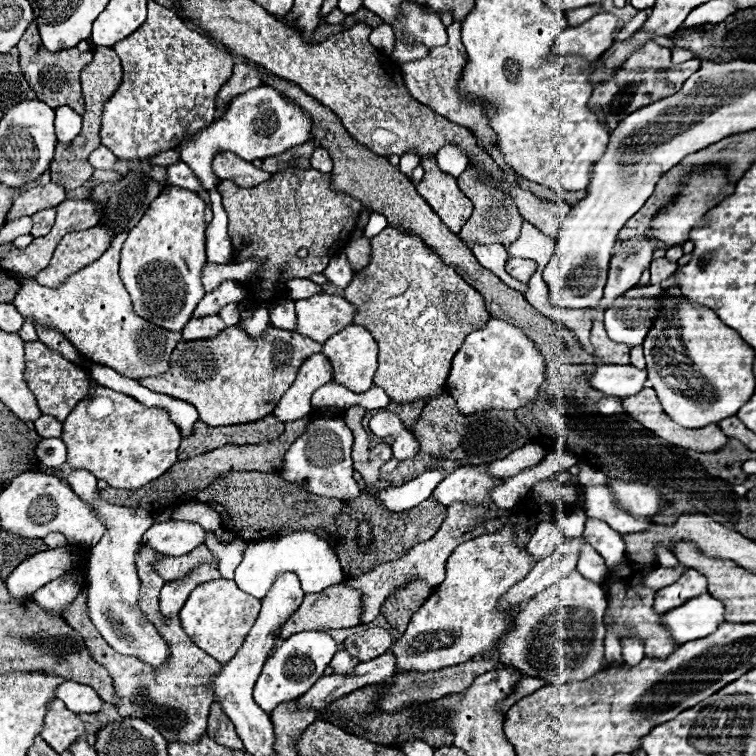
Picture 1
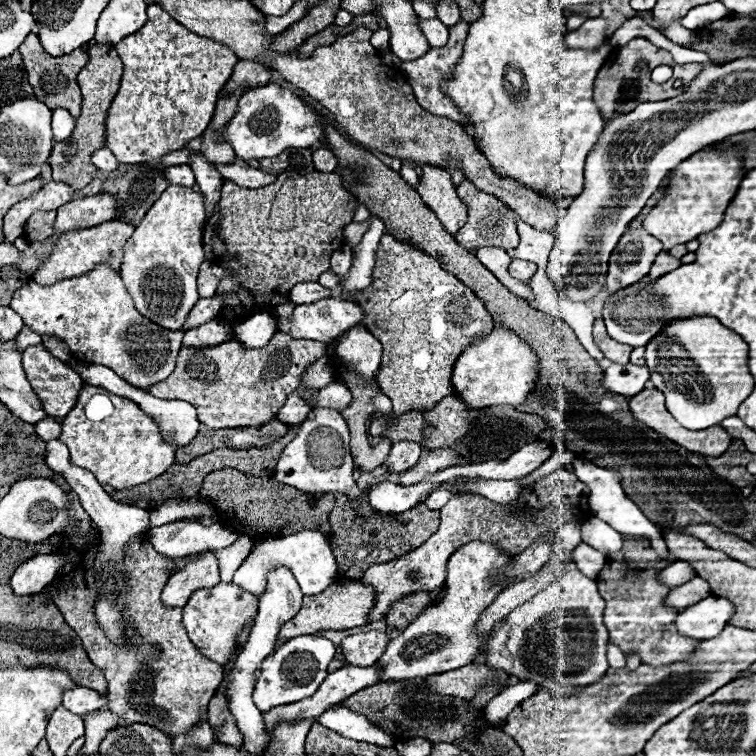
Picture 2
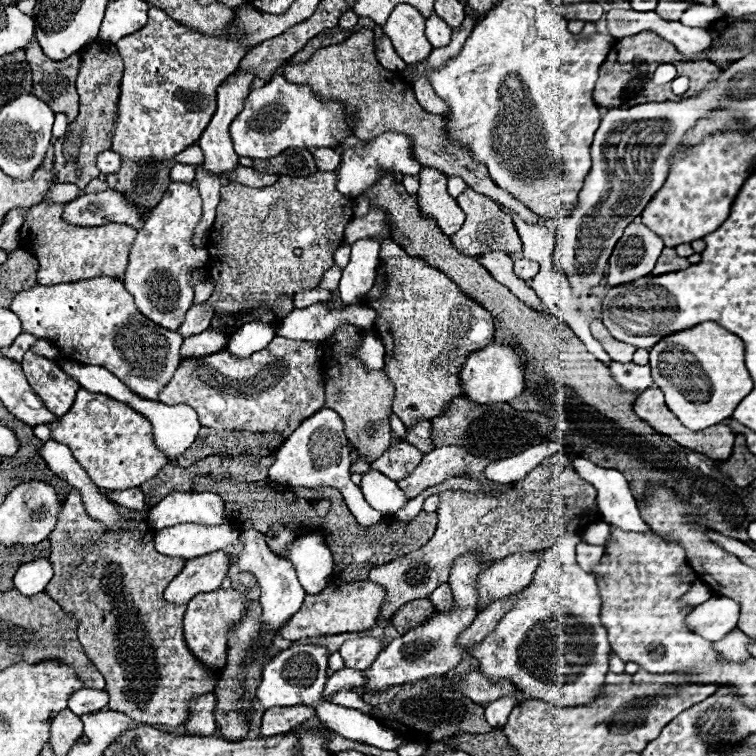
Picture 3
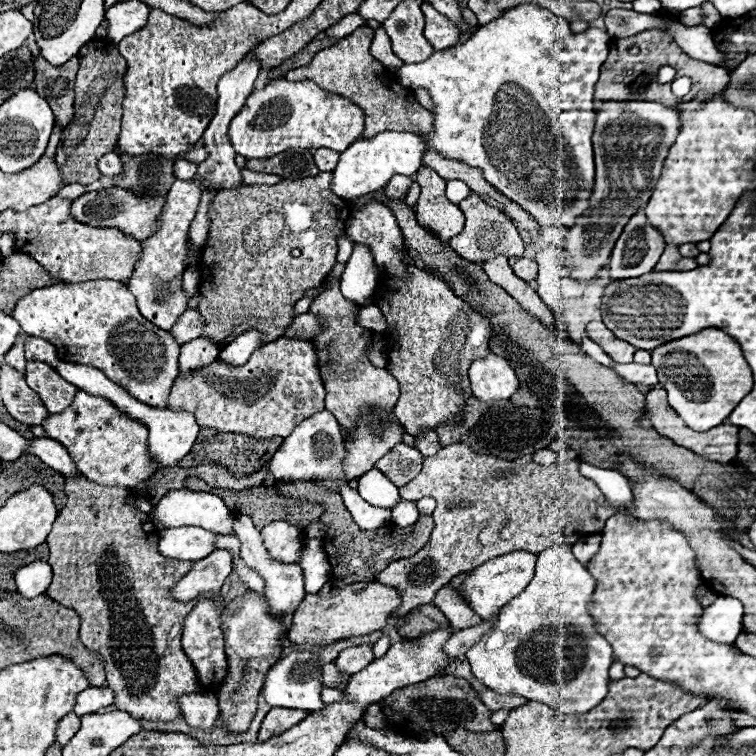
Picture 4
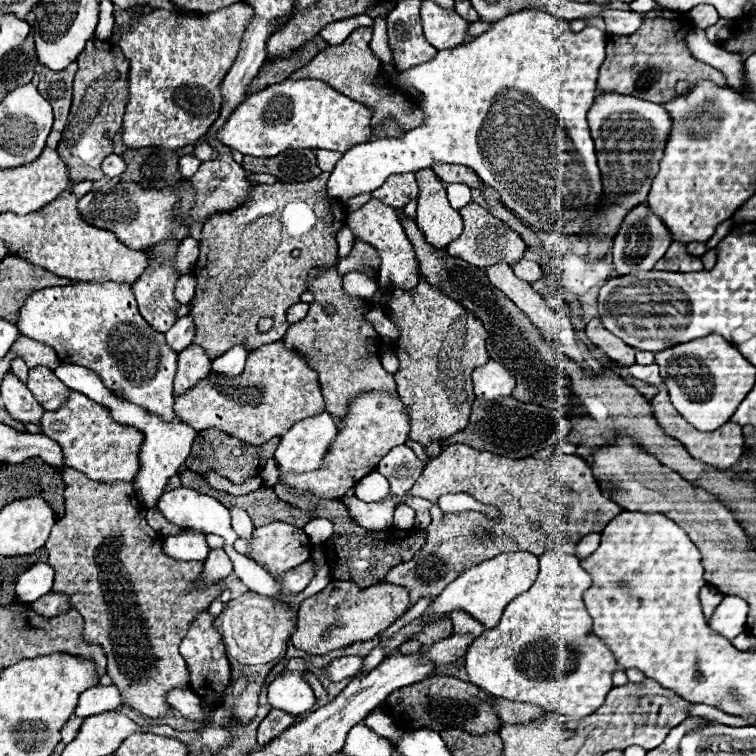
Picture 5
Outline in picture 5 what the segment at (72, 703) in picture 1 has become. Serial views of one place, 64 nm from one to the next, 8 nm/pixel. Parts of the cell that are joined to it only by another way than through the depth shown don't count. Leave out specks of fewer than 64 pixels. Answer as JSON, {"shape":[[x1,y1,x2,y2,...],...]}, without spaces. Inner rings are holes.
{"shape":[[94,686,80,694,76,716,96,716,100,712,112,712,122,706,122,694,116,686]]}

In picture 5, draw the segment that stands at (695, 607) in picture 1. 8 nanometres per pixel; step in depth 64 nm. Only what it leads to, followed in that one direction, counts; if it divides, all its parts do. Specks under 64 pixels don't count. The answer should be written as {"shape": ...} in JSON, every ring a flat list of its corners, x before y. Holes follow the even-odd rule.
{"shape":[[724,596,720,606,714,610,710,626,712,630,716,630,716,634,722,634,726,640,732,640,746,630,746,616,748,604,742,598]]}

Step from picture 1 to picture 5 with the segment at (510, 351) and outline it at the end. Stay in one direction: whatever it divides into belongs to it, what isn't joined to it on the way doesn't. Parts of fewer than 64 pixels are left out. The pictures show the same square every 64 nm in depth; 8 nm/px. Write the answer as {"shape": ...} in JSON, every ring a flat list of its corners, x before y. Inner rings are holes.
{"shape":[[488,360,484,366,478,366,472,372,472,380,474,394,480,400,496,400,510,396,516,386,516,380,496,360]]}

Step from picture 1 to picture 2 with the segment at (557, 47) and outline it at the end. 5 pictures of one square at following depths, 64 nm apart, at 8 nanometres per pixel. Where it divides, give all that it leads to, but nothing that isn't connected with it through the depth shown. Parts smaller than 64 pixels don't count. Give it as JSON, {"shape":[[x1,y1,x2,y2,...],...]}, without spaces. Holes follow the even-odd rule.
{"shape":[[588,18,578,30,566,34,566,44,572,48,596,48,606,40,606,20,604,18]]}

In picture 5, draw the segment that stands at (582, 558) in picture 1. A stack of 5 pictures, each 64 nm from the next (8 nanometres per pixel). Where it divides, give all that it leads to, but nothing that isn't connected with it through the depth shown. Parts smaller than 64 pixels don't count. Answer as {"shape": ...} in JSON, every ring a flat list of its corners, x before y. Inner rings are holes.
{"shape":[[596,532,596,534,588,534,584,540,578,542,578,546,576,546,576,556,578,556,578,558,586,558,588,554,592,554,592,552,596,550,598,544,600,544,600,534,598,534,598,532]]}

